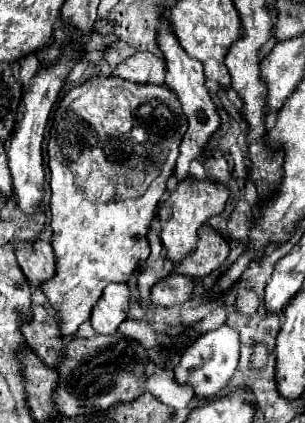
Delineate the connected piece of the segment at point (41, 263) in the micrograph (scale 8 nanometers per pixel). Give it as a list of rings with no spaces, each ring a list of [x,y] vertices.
[[[38,240],[34,246],[18,246],[18,264],[34,290],[56,274],[56,258],[48,240]]]

